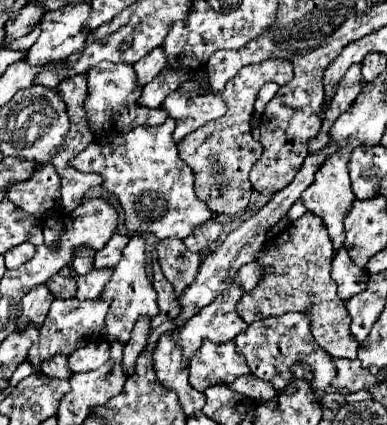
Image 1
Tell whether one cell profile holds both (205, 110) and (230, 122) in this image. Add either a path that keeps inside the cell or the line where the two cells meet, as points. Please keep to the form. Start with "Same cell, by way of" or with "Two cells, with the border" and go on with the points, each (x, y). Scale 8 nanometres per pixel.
Two cells, with the border (178, 144), (187, 135), (196, 131), (205, 123), (218, 119), (226, 113), (225, 102), (222, 96), (216, 93)

